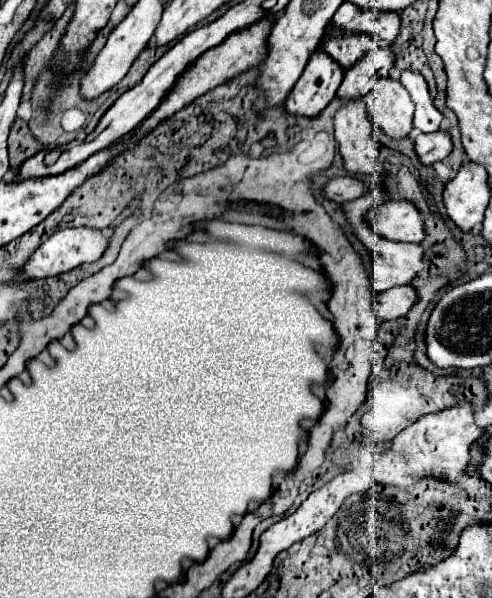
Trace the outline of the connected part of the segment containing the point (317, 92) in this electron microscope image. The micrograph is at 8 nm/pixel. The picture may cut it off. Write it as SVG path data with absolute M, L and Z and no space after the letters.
M313 51L303 75L287 95L285 109L305 117L321 113L335 97L343 81L343 73L345 71L337 67L337 63L325 51Z

